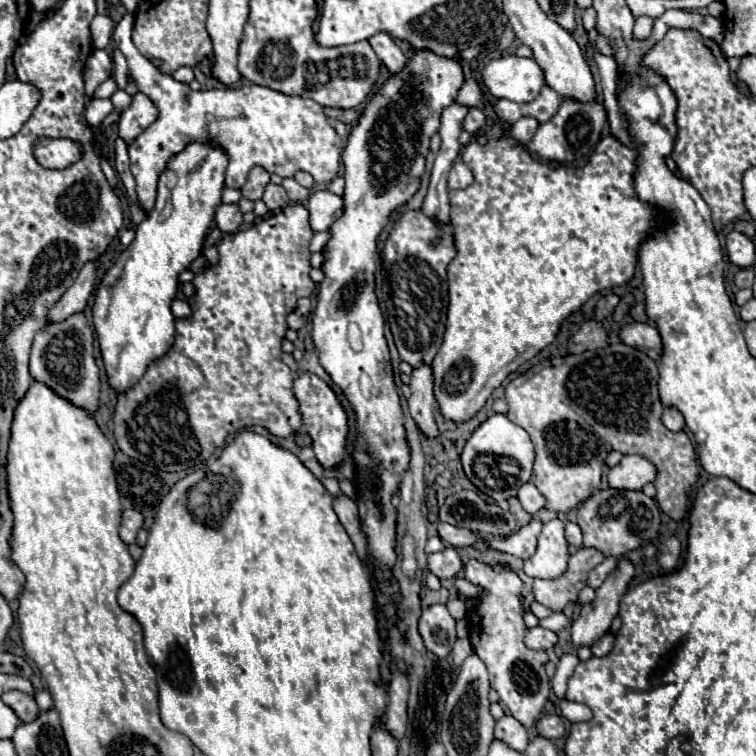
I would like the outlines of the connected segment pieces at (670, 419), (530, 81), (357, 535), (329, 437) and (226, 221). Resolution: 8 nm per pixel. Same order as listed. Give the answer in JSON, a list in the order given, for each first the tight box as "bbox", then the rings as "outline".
[{"bbox":[662,406,684,432],"outline":[[[666,406],[666,408],[664,408],[662,422],[664,422],[664,426],[666,426],[668,430],[672,430],[672,432],[684,430],[684,416],[682,416],[674,406]]]},{"bbox":[482,56,546,102],"outline":[[[520,56],[494,58],[482,70],[482,82],[496,98],[512,102],[532,102],[546,84],[536,60]]]},{"bbox":[334,494,368,560],"outline":[[[346,494],[336,496],[336,498],[334,498],[334,510],[336,510],[340,522],[344,524],[350,540],[354,542],[358,556],[360,556],[362,560],[366,560],[368,548],[366,548],[366,538],[364,538],[364,534],[362,534],[362,530],[360,530],[360,518],[358,518],[358,508],[356,508],[354,500],[348,498]]]},{"bbox":[294,372,348,468],"outline":[[[302,372],[294,380],[294,396],[296,396],[298,404],[300,404],[302,422],[304,422],[306,432],[312,438],[312,448],[314,448],[316,458],[320,460],[320,464],[324,464],[326,468],[330,468],[330,466],[342,462],[344,454],[346,454],[348,418],[346,418],[346,412],[344,412],[342,404],[336,398],[336,394],[332,392],[332,388],[324,380],[320,380],[316,374]]]},{"bbox":[214,204,242,234],"outline":[[[220,204],[214,212],[214,222],[226,234],[236,232],[242,226],[242,212],[238,210],[238,204]]]}]

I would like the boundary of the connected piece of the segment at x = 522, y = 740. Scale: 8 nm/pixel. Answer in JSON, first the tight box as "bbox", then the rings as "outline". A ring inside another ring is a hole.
{"bbox":[494,714,530,752],"outline":[[[506,714],[500,720],[496,720],[494,736],[500,738],[500,740],[504,740],[506,744],[510,744],[510,748],[514,748],[518,752],[524,752],[526,746],[528,746],[528,742],[530,742],[526,728],[512,714]]]}

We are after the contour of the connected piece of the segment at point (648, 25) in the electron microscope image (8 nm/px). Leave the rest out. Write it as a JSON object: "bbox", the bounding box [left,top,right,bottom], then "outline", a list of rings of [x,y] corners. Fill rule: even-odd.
{"bbox":[634,16,652,38],"outline":[[[642,16],[642,18],[636,18],[636,24],[634,24],[634,38],[644,38],[644,36],[648,36],[650,34],[650,30],[652,30],[652,20],[650,18],[646,18],[646,16]]]}

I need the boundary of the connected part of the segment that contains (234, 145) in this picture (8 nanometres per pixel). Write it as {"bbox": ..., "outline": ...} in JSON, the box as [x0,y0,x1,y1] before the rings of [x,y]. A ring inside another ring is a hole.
{"bbox":[114,12,344,212],"outline":[[[126,12],[114,28],[114,42],[124,54],[130,78],[136,82],[138,90],[144,92],[160,110],[158,120],[128,146],[130,170],[136,180],[136,194],[140,206],[146,212],[154,208],[158,176],[162,170],[166,170],[170,158],[182,152],[190,142],[224,148],[230,160],[226,166],[224,188],[242,188],[250,168],[256,164],[282,178],[292,178],[296,170],[304,170],[314,176],[316,184],[328,184],[336,178],[344,146],[336,130],[328,124],[320,104],[302,96],[286,96],[258,84],[194,92],[188,84],[158,72],[158,68],[136,50],[130,38],[132,22],[134,16]]]}

